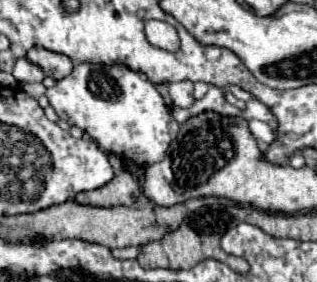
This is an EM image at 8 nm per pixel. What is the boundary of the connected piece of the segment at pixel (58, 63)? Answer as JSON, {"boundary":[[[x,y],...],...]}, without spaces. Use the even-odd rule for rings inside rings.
{"boundary":[[[32,48],[26,58],[40,66],[44,70],[46,76],[54,78],[54,80],[60,80],[60,78],[66,78],[70,72],[72,72],[72,62],[68,56],[64,54],[56,54],[56,52],[50,52],[50,50],[44,50],[44,48]]]}

